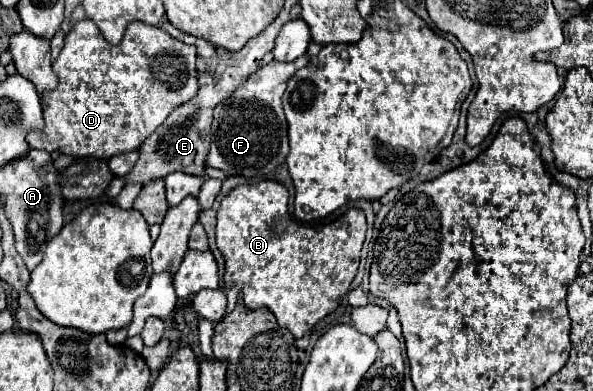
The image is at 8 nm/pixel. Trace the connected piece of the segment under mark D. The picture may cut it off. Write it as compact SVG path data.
M89 19L85 21L79 21L73 25L73 29L65 35L65 45L61 49L61 55L55 59L53 63L53 71L55 75L59 77L59 85L55 89L55 93L47 93L47 95L41 95L41 103L43 103L43 119L45 119L45 127L43 131L35 133L35 139L27 139L29 147L31 149L43 149L43 151L55 151L55 149L61 149L61 153L65 155L71 155L75 159L83 159L83 157L97 157L97 159L109 159L109 157L115 157L115 155L123 155L123 153L129 153L129 151L135 151L143 145L143 141L169 117L169 113L173 109L177 109L179 105L187 103L189 99L193 99L193 95L199 91L199 83L197 83L197 67L195 67L195 59L197 59L197 49L193 45L187 45L183 41L177 41L173 39L167 31L163 31L161 27L151 27L151 25L145 25L141 21L135 21L127 27L125 31L125 37L119 45L109 45L105 41L105 37L101 35L101 31L97 29L97 25Z

